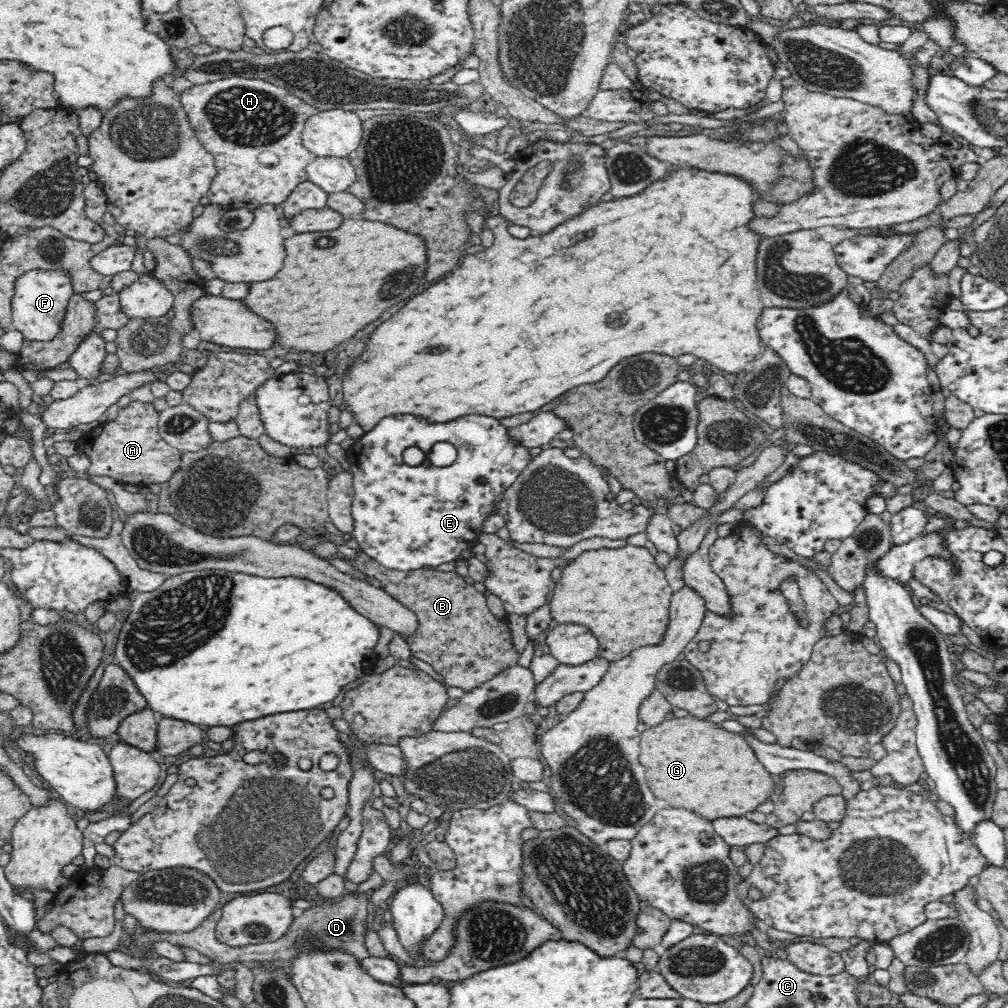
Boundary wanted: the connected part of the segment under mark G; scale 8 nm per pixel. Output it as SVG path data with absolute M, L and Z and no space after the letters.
M694 715L668 718L658 726L647 727L641 733L639 743L640 763L646 767L648 786L656 798L666 800L671 807L678 809L678 806L682 806L682 809L701 814L712 822L722 817L742 817L746 812L752 812L760 804L768 802L768 798L775 798L777 786L772 773L760 764L750 742L742 733L730 732L718 722L703 720Z

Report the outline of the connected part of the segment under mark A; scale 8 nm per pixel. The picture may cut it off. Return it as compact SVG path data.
M131 401L119 409L118 416L111 422L100 424L78 439L76 444L90 457L90 476L111 476L118 483L138 486L170 481L181 466L183 452L173 448L158 432L158 410L152 402Z

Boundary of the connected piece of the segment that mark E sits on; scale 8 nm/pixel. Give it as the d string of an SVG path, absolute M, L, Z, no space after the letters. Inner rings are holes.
M396 414L396 416L388 416L384 420L380 420L370 432L364 433L362 438L358 438L354 444L347 450L347 461L350 464L348 469L349 473L353 478L353 500L351 506L351 513L354 519L354 530L353 530L353 539L359 544L360 552L369 556L373 560L376 560L381 566L390 569L391 571L410 571L410 570L419 570L425 568L436 568L439 565L449 563L451 561L457 561L459 556L462 556L466 550L471 550L472 546L481 541L481 537L484 533L484 522L486 518L498 513L498 502L504 500L506 496L506 490L518 480L520 474L524 472L526 466L530 465L532 458L534 457L535 451L530 447L526 447L522 441L514 439L510 435L510 428L504 425L504 422L500 422L499 418L492 417L490 415L481 415L481 414L468 414L464 418L456 418L452 422L430 422L427 418L416 418L416 416L410 416L410 414ZM437 442L451 442L456 446L458 451L458 456L454 461L454 464L450 466L444 466L444 468L438 468L438 466L432 466L430 460L426 456L430 452L430 448L434 446ZM406 448L420 448L425 454L425 459L418 466L410 466L404 462L402 454Z

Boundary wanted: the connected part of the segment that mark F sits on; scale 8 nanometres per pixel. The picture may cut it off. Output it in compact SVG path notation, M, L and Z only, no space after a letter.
M30 270L22 274L16 280L16 292L12 298L12 328L20 330L28 341L52 341L62 332L64 314L73 294L71 279L63 270Z

